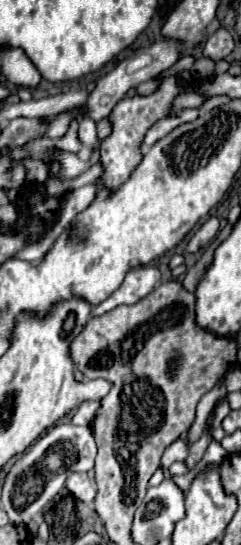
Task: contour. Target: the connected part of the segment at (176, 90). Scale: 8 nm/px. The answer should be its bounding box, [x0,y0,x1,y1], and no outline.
[96,77,186,193]

